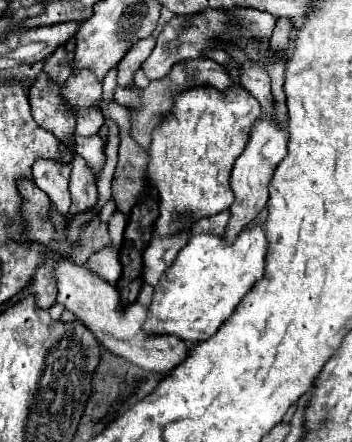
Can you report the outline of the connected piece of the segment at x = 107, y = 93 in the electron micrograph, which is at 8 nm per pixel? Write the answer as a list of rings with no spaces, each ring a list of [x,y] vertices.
[[[112,67],[110,71],[108,71],[108,75],[104,77],[104,95],[102,95],[102,99],[108,99],[108,101],[112,101],[112,95],[114,95],[114,87],[118,85],[116,83],[116,67]]]

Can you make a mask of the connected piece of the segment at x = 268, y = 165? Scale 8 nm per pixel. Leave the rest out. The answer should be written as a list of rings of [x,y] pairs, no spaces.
[[[272,101],[274,111],[272,113],[262,113],[250,131],[250,139],[246,143],[244,153],[236,159],[234,169],[232,169],[232,177],[230,177],[230,187],[234,191],[234,203],[230,207],[230,223],[228,229],[224,233],[224,237],[228,241],[232,241],[252,219],[256,219],[256,215],[262,211],[262,207],[268,201],[268,185],[270,179],[274,175],[274,169],[278,167],[278,163],[288,155],[288,141],[290,141],[290,133],[284,125],[278,123],[276,117],[276,101]]]

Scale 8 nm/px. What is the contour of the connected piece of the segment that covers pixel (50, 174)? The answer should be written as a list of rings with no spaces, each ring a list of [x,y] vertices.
[[[36,159],[36,163],[32,165],[32,177],[34,177],[34,183],[50,197],[52,223],[54,223],[56,231],[60,233],[62,227],[66,225],[66,217],[70,213],[71,196],[68,193],[70,165],[54,161],[54,159]]]

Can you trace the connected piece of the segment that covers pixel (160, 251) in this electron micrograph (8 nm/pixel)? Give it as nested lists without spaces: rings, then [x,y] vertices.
[[[178,233],[172,237],[152,237],[142,254],[145,283],[156,287],[164,271],[172,265],[178,251],[188,243],[188,233]]]

